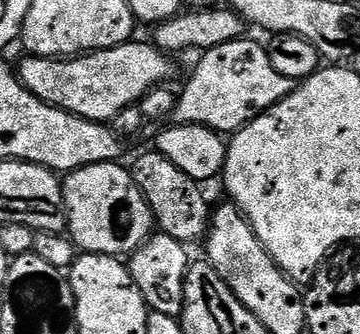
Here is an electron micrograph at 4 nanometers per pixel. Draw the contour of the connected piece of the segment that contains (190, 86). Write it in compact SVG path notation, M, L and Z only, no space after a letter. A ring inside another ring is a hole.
M239 37L201 52L202 60L174 100L172 119L177 126L209 127L219 133L233 133L293 93L295 80L276 73L265 46L246 38Z

